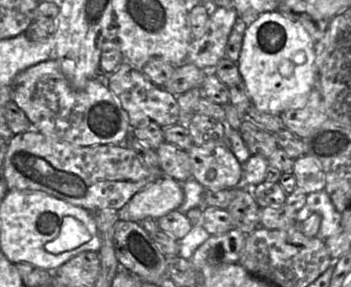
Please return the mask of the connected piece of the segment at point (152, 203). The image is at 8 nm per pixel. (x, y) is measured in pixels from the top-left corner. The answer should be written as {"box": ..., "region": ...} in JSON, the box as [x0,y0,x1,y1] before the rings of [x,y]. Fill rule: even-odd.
{"box":[122,175,184,222],"region":[[[162,175],[135,193],[122,207],[122,220],[139,222],[144,218],[159,219],[183,203],[184,193],[181,183]]]}

